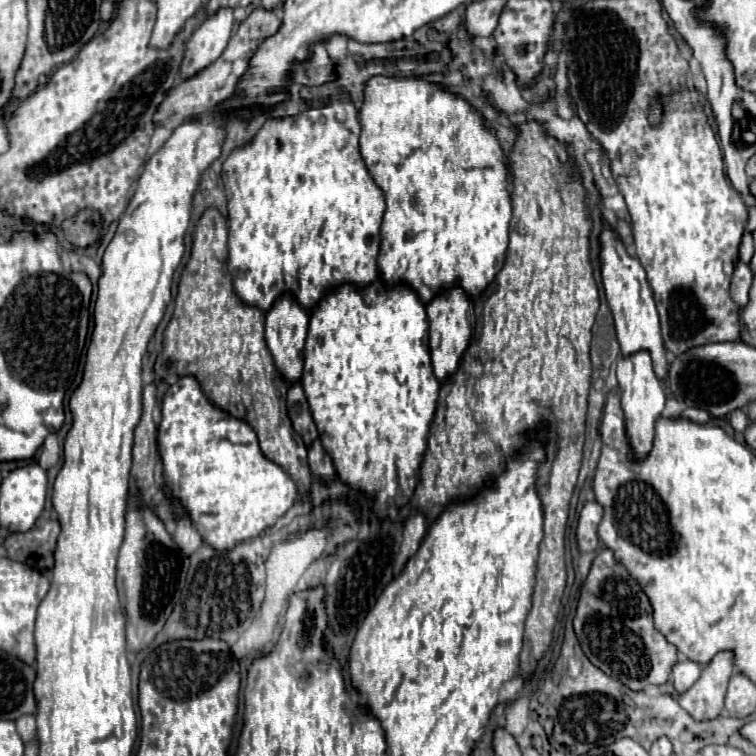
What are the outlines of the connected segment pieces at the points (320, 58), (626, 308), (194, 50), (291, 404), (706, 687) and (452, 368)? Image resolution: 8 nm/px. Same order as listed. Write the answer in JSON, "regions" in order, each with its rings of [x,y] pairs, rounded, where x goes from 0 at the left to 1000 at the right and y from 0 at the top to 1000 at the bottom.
{"regions":[[[[429,56],[415,58],[415,77],[386,90],[386,106],[402,114],[423,114],[444,106],[444,85],[437,79]]],[[[799,294],[799,302],[794,307],[794,347],[796,347],[796,357],[794,357],[796,376],[799,376],[804,405],[812,413],[810,418],[815,426],[815,442],[817,442],[823,468],[831,471],[844,463],[857,463],[862,468],[862,479],[870,500],[878,500],[884,489],[884,479],[878,474],[873,423],[865,405],[862,384],[854,370],[854,360],[849,357],[849,349],[844,347],[844,341],[831,336],[825,320],[817,315],[815,304],[804,294]]],[[[291,11],[254,42],[243,66],[241,103],[251,103],[251,98],[278,87],[296,69],[310,34],[307,16],[307,11]]],[[[386,508],[381,513],[378,537],[381,537],[381,550],[386,556],[389,569],[399,577],[402,587],[410,593],[413,585],[421,579],[421,569],[415,563],[415,556],[413,556],[413,548],[410,548],[410,540],[407,540],[407,532],[397,508]]],[[[955,860],[950,862],[931,884],[921,905],[899,918],[897,931],[918,950],[934,952],[947,950],[958,937],[958,921],[966,894],[974,889],[971,862]]],[[[598,381],[598,384],[590,384],[587,389],[582,389],[579,394],[574,394],[563,405],[563,415],[566,415],[569,471],[571,471],[574,497],[582,505],[590,505],[606,489],[608,474],[611,474],[616,458],[622,455],[622,444],[624,444],[624,407],[622,407],[622,397],[619,397],[619,392],[616,392],[616,386],[611,381]]]]}

